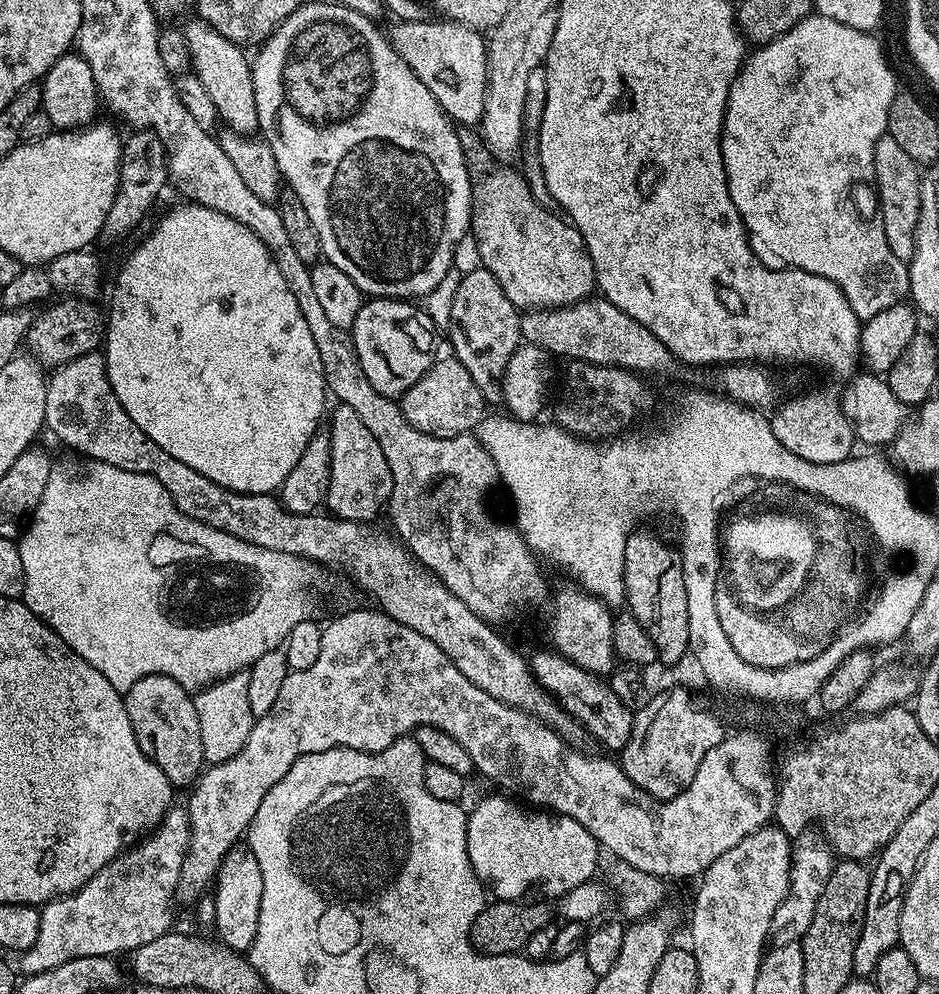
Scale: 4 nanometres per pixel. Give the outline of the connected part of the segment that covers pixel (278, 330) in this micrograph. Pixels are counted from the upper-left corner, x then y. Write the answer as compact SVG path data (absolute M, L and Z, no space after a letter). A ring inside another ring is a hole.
M184 203L188 204L170 209L157 222L156 229L129 254L128 261L121 266L120 273L116 276L116 285L112 288L112 305L106 308L106 331L102 341L106 374L118 402L122 402L126 414L134 418L134 426L138 426L138 430L142 430L146 438L158 442L158 446L162 446L166 454L178 458L178 462L186 462L190 470L198 470L198 474L210 478L210 482L216 482L218 486L229 488L232 492L266 496L279 490L286 474L290 474L290 470L294 470L298 463L298 458L302 458L306 442L310 442L325 419L326 385L322 358L318 358L318 346L314 346L310 326L306 326L306 318L302 318L302 310L294 294L290 294L290 286L286 286L286 278L282 278L278 262L274 262L270 250L266 250L258 234L242 226L242 222L208 208L205 204Z

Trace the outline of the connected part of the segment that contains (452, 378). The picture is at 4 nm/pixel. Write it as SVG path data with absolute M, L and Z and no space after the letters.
M448 354L445 360L437 359L433 363L432 369L426 374L422 374L422 378L418 378L418 382L414 382L414 386L410 386L410 390L406 390L404 395L399 397L398 403L406 422L410 422L410 426L414 426L414 430L422 430L422 434L430 434L434 438L469 435L486 415L486 409L484 409L486 401L478 390L478 386L474 384L470 370L466 370L466 366L462 366L462 362L452 354Z

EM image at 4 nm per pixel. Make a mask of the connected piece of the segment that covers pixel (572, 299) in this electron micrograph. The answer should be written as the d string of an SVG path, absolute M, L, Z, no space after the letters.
M461 131L460 144L464 148L464 161L468 163L468 174L473 179L470 236L471 239L476 239L476 252L480 255L479 263L490 274L494 274L494 278L498 278L498 286L502 286L506 298L510 298L510 302L518 310L565 308L577 304L579 300L589 299L597 291L596 275L594 262L586 250L582 234L578 234L578 230L555 211L547 212L536 201L537 193L526 176L524 180L523 174L515 172L512 166L497 162L475 131Z

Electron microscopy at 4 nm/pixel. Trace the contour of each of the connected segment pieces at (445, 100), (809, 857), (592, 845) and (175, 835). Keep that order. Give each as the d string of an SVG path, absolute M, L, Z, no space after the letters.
M443 18L401 20L393 23L390 39L392 49L403 58L406 66L434 94L449 120L460 126L479 125L484 113L488 89L488 46L477 29Z
M809 830L795 837L792 846L792 865L790 866L790 886L784 901L774 910L771 939L776 944L795 944L800 942L813 921L818 900L826 889L834 867L834 853L827 840L819 831Z
M499 795L488 796L470 808L466 830L466 850L470 866L487 891L491 895L493 892L496 900L519 901L523 897L520 895L530 891L532 887L541 888L548 896L561 898L568 891L574 890L576 886L582 886L596 876L596 863L600 860L602 849L594 834L590 834L590 830L586 830L582 822L547 810L529 810L523 803L507 795Z
M173 806L169 808L167 814L160 820L160 825L153 828L151 833L139 842L127 847L119 856L116 856L106 866L102 866L102 870L98 870L98 874L94 874L94 878L90 878L90 882L86 882L79 888L77 892L71 892L68 896L60 896L56 900L49 900L47 904L40 908L40 925L38 926L38 938L34 938L34 946L30 946L19 957L20 964L18 968L21 973L33 976L34 974L42 974L42 970L54 970L54 966L62 966L62 962L74 962L74 958L90 958L91 956L111 956L119 957L119 952L123 954L132 953L138 946L146 946L146 942L154 942L154 938L162 938L162 934L173 931L172 924L172 904L176 900L176 887L178 886L178 878L182 874L182 862L188 853L188 843L190 842L190 818L188 817L188 809L184 806Z

